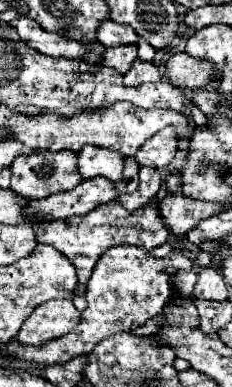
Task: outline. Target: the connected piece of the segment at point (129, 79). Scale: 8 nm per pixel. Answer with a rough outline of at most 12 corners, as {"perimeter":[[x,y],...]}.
{"perimeter":[[135,59],[123,77],[125,85],[155,83],[161,69]]}

